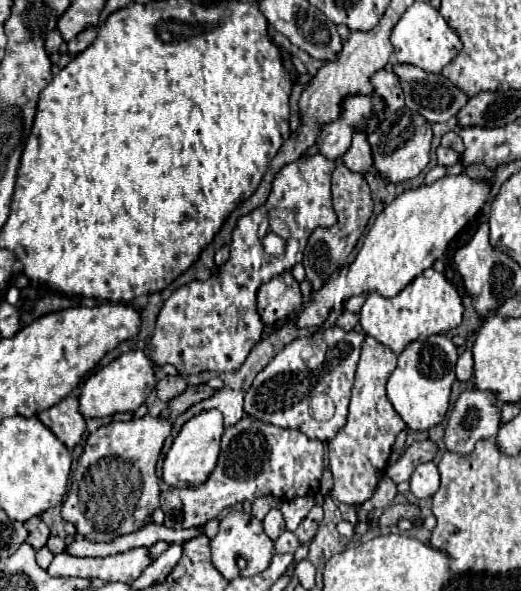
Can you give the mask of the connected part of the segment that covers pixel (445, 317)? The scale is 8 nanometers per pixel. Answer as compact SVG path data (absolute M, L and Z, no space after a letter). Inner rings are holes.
M426 269L396 297L386 299L378 293L368 295L360 311L360 325L366 335L374 337L378 343L400 355L402 349L416 339L426 339L430 335L456 329L462 323L462 311L464 311L462 299L455 286L448 283L442 273Z

